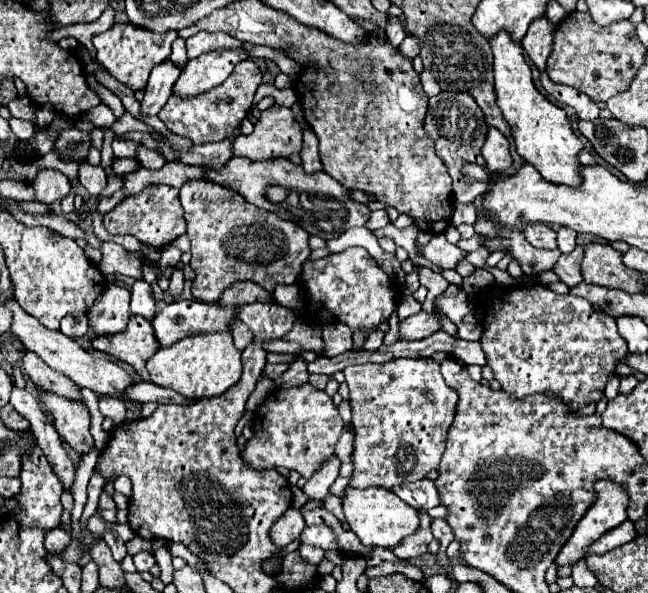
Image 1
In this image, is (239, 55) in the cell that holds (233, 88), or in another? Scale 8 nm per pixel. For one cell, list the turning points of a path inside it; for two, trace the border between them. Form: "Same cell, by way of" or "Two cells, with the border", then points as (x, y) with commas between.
Two cells, with the border (173, 94), (183, 98), (197, 97), (199, 94), (205, 93), (227, 80), (234, 72), (238, 63), (251, 60)

